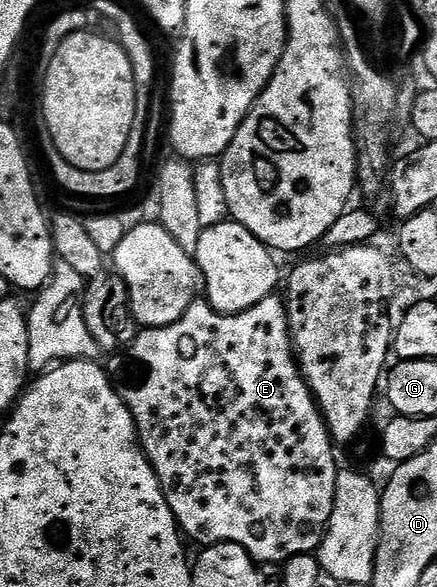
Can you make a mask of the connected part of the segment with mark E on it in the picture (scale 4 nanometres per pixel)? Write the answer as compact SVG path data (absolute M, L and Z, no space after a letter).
M274 293L263 297L251 309L240 311L234 315L223 315L213 310L205 301L194 301L171 325L162 327L146 327L138 330L131 346L125 348L123 354L117 353L107 363L107 371L117 390L117 396L127 405L131 417L137 426L137 438L149 464L155 469L159 485L163 489L163 497L167 497L167 505L171 505L171 513L180 527L186 540L194 539L200 545L214 543L234 543L239 545L258 564L274 563L280 565L296 555L307 555L316 552L325 535L325 527L329 524L331 509L335 501L335 477L339 470L337 459L333 456L335 444L325 428L325 417L317 408L311 389L305 384L301 369L297 365L297 357L293 353L293 343L289 339L289 322L285 316L285 300Z

